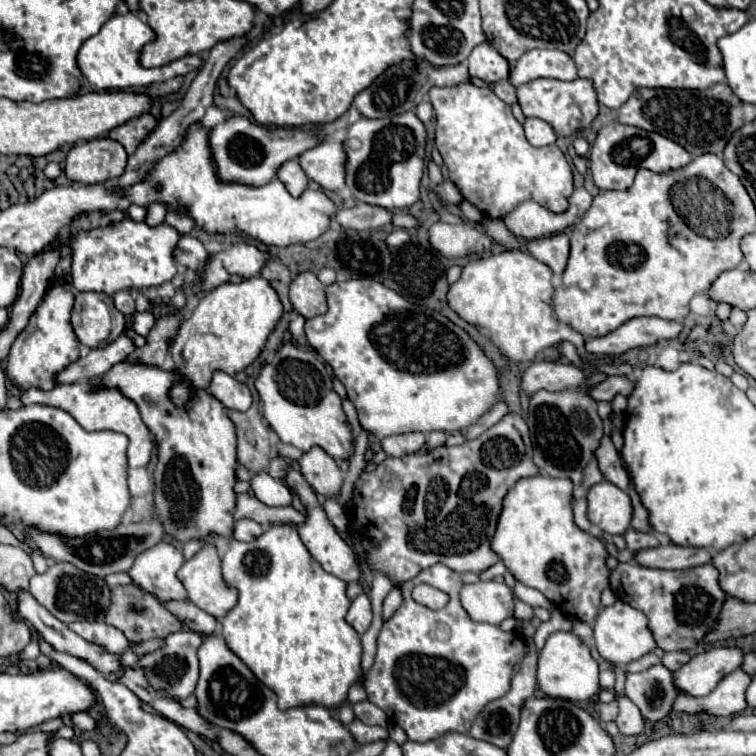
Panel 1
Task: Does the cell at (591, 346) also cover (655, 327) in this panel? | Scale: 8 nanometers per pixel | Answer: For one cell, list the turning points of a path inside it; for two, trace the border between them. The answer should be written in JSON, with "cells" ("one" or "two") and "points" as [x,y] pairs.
{"cells":"one","points":[[604,343],[625,336]]}

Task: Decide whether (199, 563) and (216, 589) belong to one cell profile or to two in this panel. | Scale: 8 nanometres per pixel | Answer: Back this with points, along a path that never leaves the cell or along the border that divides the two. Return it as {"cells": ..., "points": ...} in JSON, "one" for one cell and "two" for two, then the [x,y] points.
{"cells":"one","points":[[209,575]]}

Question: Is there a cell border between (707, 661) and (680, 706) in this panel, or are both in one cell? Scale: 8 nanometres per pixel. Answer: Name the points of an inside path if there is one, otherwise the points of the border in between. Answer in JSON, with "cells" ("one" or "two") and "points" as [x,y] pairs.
{"cells":"two","points":[[681,693],[689,694],[690,696],[706,696],[706,694],[709,694],[716,688],[718,682],[724,676],[734,672],[734,670],[742,669]]}

